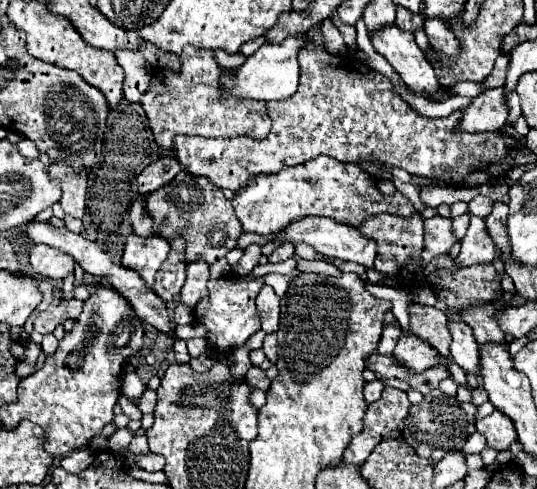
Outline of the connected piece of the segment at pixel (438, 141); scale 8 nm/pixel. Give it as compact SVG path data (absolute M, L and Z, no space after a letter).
M310 41L298 55L298 61L300 61L300 85L298 85L298 91L286 99L286 101L270 101L268 103L268 115L272 119L272 131L266 139L262 141L256 141L256 139L248 138L247 136L239 136L236 138L228 137L184 137L184 135L178 135L176 137L176 153L178 153L178 161L180 165L192 173L192 175L204 175L208 177L216 187L220 189L232 189L232 191L238 191L240 187L244 187L244 183L250 179L250 177L256 177L256 175L264 175L264 173L272 173L272 171L280 171L282 167L292 167L296 163L306 163L308 159L314 159L318 155L328 155L328 157L334 157L338 161L344 161L344 163L358 163L360 159L372 163L372 165L378 165L378 163L384 163L386 167L402 167L406 169L408 173L412 175L420 175L420 177L428 177L428 179L440 179L448 185L456 185L456 187L478 187L482 183L488 183L490 179L500 179L504 177L508 171L512 171L516 167L514 159L516 159L516 153L518 149L516 147L508 147L502 139L502 133L496 133L496 131L488 131L488 133L476 133L476 135L456 135L456 123L460 121L460 111L464 109L458 109L454 111L452 115L444 117L444 119L426 119L422 115L418 115L394 89L392 89L392 83L390 79L386 79L382 73L374 71L372 67L368 65L360 65L352 55L332 55L328 53L326 49L316 49L314 43Z

